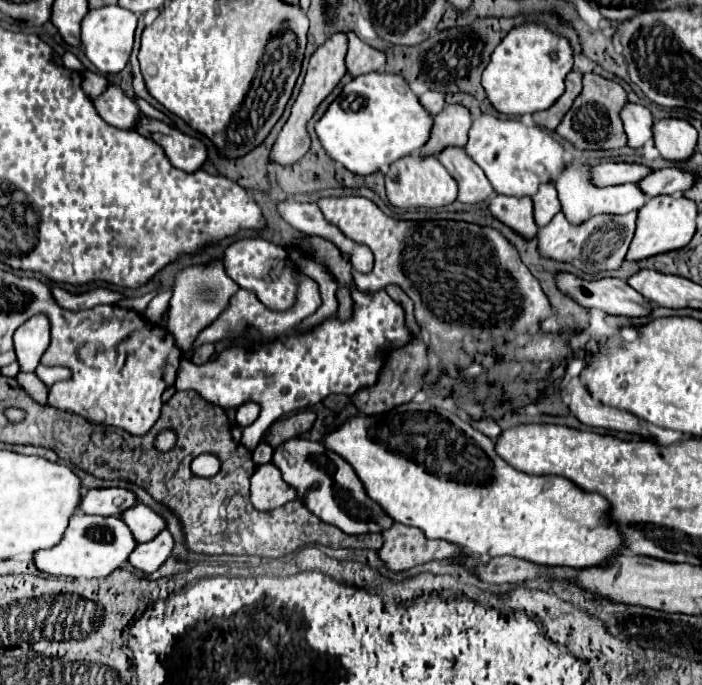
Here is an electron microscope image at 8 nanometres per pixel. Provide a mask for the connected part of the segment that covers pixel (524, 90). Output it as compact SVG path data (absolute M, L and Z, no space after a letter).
M525 24L519 28L513 28L503 42L495 48L489 66L483 72L483 88L487 94L487 100L493 104L493 108L505 116L529 116L533 112L541 112L545 108L551 108L555 100L565 90L565 76L573 68L573 52L569 42L563 36L553 34L545 26L539 24Z

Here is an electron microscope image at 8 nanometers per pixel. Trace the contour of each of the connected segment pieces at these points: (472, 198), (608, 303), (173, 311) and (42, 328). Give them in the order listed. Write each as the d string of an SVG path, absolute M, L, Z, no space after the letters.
M447 148L437 154L437 160L459 184L457 200L463 204L481 204L493 196L493 186L483 176L481 168L465 154L463 148Z
M559 274L557 286L581 306L599 308L613 316L645 318L653 312L653 306L641 294L637 294L625 280L603 278L587 282L579 280L573 274Z
M213 260L207 266L191 266L191 268L185 268L183 272L179 272L171 302L169 302L165 328L175 338L175 344L177 344L177 348L181 348L183 354L187 354L191 350L199 332L203 328L207 328L227 308L229 298L237 290L239 290L237 284L233 284L233 280L229 280L229 276L225 274L221 260Z
M35 314L15 332L15 352L19 372L35 372L47 346L49 346L49 318L45 314Z

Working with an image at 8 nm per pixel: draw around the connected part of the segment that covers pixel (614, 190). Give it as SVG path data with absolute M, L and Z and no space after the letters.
M567 166L563 170L563 174L559 176L559 180L555 182L555 188L559 192L559 200L561 200L561 212L565 214L565 218L571 224L583 224L585 220L589 220L589 216L599 216L599 214L627 214L627 212L639 212L645 202L649 200L639 188L637 184L621 184L621 186L609 186L609 188L595 188L589 182L589 168L581 166L579 170Z

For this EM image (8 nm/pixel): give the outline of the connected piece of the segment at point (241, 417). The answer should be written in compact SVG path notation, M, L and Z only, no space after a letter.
M247 402L247 404L243 404L243 406L237 408L235 420L237 420L237 424L241 428L245 428L245 426L253 424L257 420L257 416L259 416L259 406L255 402Z

